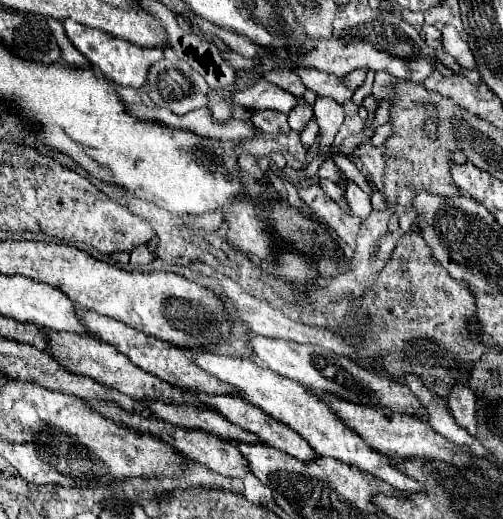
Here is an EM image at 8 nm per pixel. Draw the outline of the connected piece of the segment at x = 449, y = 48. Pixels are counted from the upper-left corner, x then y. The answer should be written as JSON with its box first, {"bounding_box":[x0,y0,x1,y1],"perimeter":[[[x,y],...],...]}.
{"bounding_box":[442,26,474,68],"perimeter":[[[444,26],[442,28],[442,42],[444,42],[444,50],[450,56],[454,56],[460,66],[474,68],[474,56],[470,52],[468,44],[460,38],[460,34],[452,26]]]}

